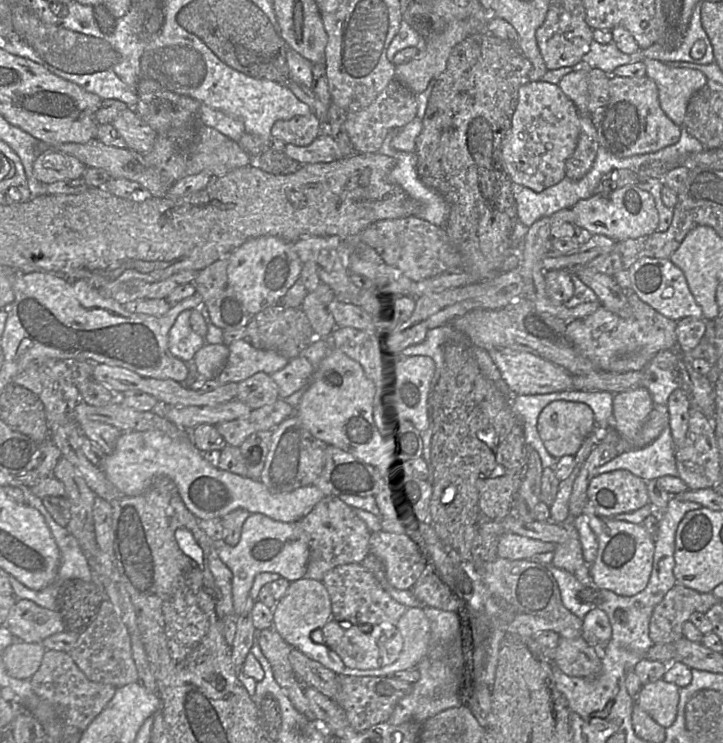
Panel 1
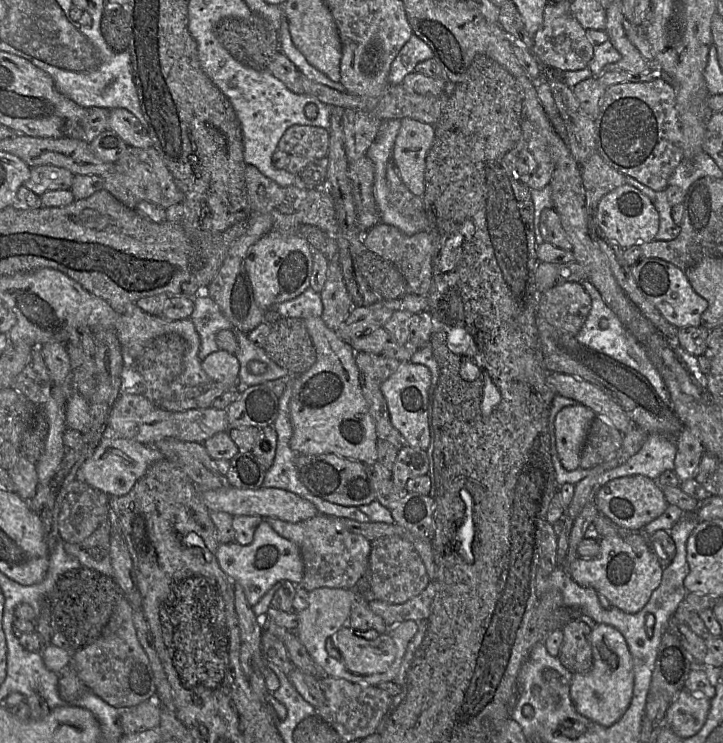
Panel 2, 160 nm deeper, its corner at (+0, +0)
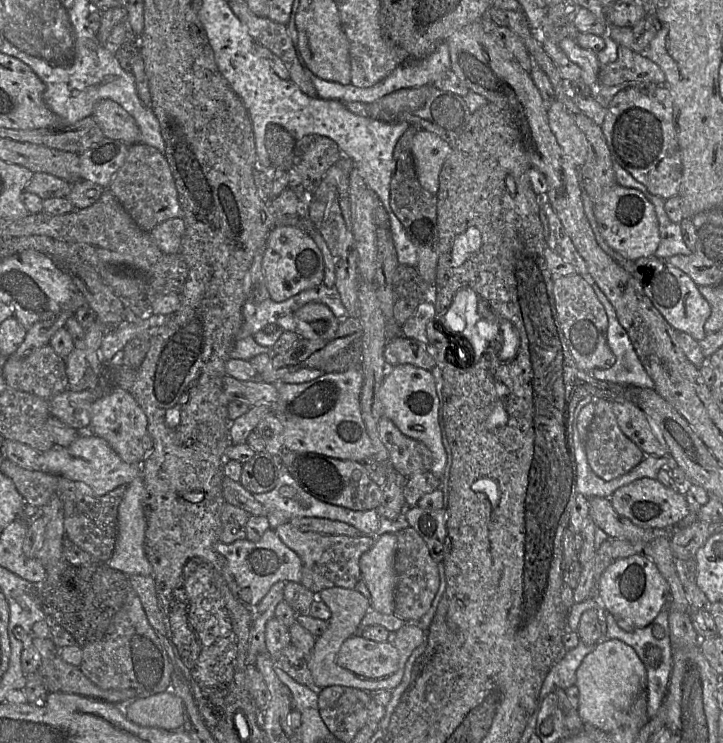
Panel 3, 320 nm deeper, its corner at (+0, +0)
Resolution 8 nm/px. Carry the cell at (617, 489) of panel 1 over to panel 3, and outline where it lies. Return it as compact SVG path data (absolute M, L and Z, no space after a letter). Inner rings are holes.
M641 478L622 486L610 497L610 502L620 516L639 527L654 530L673 529L690 512L686 496L665 487L658 479Z

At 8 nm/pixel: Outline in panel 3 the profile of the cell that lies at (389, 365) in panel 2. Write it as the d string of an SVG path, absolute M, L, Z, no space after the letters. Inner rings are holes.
M381 415L378 421L379 435L389 453L391 466L404 477L431 471L433 455L422 442L404 434L394 423Z

